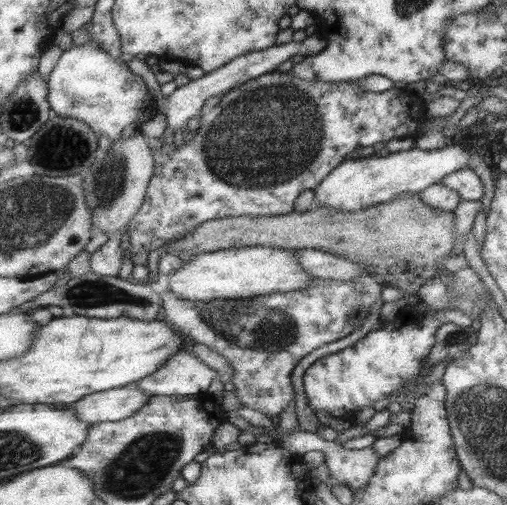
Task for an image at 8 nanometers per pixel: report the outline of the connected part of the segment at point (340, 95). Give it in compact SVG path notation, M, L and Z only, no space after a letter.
M291 70L287 73L281 73L281 71L274 72L267 77L259 77L252 80L245 86L235 87L233 91L229 91L227 95L223 95L221 101L214 106L213 111L208 116L203 117L203 127L200 127L198 132L193 135L193 138L187 139L184 145L178 142L171 144L158 145L155 148L156 157L156 173L149 191L147 199L141 212L133 219L128 232L131 235L131 243L137 257L135 257L136 264L150 264L150 255L156 249L163 248L167 243L171 243L173 239L177 237L185 237L189 233L193 233L197 227L202 226L205 223L215 221L222 218L231 218L235 216L247 217L258 216L263 218L265 216L272 216L275 218L279 215L289 215L297 209L297 202L305 191L309 189L317 190L319 185L325 182L325 179L337 170L342 163L347 161L347 155L351 155L353 151L362 147L373 147L375 143L388 142L391 139L403 138L409 133L419 131L423 123L427 123L429 120L426 117L426 106L423 107L423 101L421 101L422 95L417 97L409 91L403 91L404 89L391 89L386 92L375 92L363 90L359 83L355 82L307 82L297 78L294 75L294 71Z

